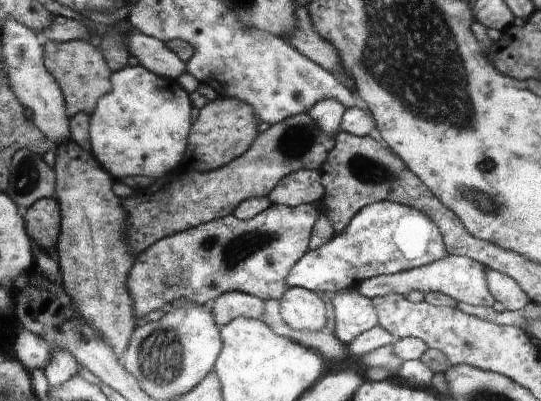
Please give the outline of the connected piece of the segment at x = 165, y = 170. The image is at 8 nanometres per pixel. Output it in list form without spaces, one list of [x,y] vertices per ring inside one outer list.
[[[126,65],[113,73],[113,89],[89,116],[90,151],[117,181],[125,177],[164,177],[178,167],[186,151],[192,103],[178,80],[166,79],[144,66]]]

